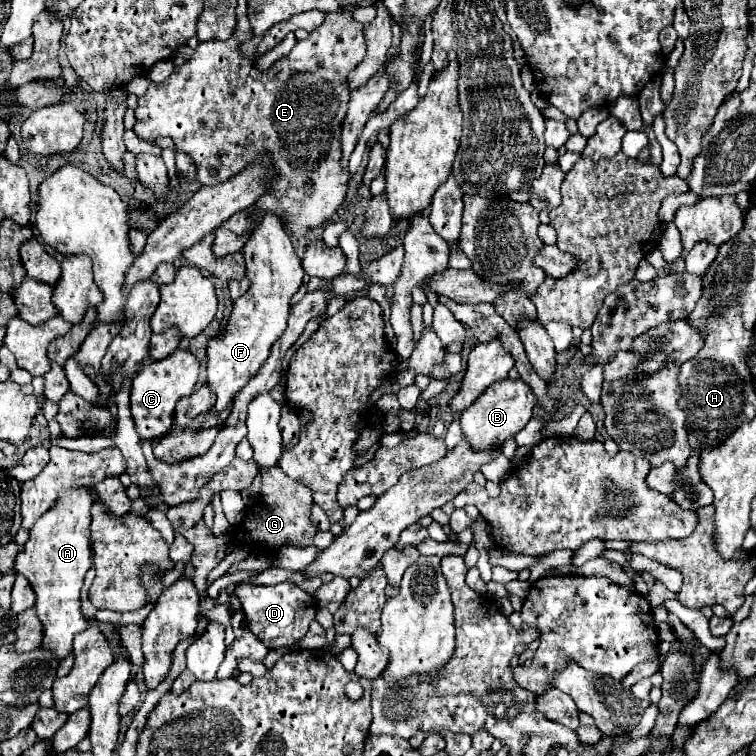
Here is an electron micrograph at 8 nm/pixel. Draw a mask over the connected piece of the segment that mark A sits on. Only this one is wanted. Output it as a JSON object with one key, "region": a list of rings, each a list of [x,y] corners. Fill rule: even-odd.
{"region":[[[89,488],[69,490],[69,498],[57,498],[57,504],[45,512],[35,526],[29,530],[29,540],[25,550],[15,560],[15,570],[23,574],[37,600],[35,610],[37,618],[43,624],[43,650],[51,650],[51,654],[61,662],[71,654],[71,642],[77,632],[87,630],[87,618],[81,612],[81,586],[87,570],[93,564],[91,554],[91,492]]]}

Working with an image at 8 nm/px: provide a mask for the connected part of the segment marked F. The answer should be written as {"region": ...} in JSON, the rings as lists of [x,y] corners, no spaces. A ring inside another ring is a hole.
{"region":[[[251,206],[253,230],[249,242],[243,246],[243,258],[247,266],[247,278],[251,282],[249,290],[233,302],[225,334],[221,338],[213,336],[207,346],[207,384],[213,388],[217,402],[211,406],[203,426],[215,426],[217,414],[227,410],[235,394],[257,374],[263,362],[269,358],[273,342],[283,334],[289,316],[289,298],[297,292],[303,280],[303,266],[299,256],[295,256],[289,234],[283,230],[281,220],[275,214],[263,212]]]}

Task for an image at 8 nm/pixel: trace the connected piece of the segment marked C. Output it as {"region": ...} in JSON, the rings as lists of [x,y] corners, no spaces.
{"region":[[[175,350],[161,362],[145,362],[131,382],[131,414],[141,440],[157,440],[171,430],[173,410],[181,396],[193,394],[197,382],[199,362],[189,350]]]}

